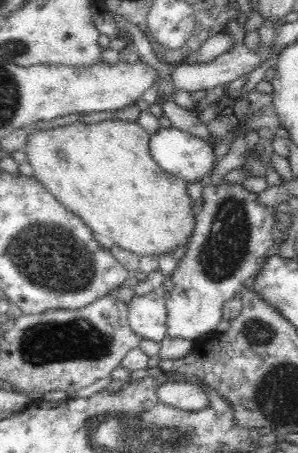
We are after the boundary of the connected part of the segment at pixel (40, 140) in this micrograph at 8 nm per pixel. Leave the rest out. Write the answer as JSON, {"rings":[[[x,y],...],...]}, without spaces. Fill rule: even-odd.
{"rings":[[[115,118],[99,123],[83,123],[81,119],[77,119],[76,122],[67,124],[65,126],[53,127],[43,130],[33,130],[25,140],[25,145],[21,148],[21,151],[25,154],[25,160],[33,168],[33,177],[38,181],[53,197],[69,211],[77,215],[82,222],[89,227],[92,233],[103,235],[103,237],[109,237],[113,239],[113,243],[127,249],[138,256],[154,255],[159,253],[172,251],[174,246],[183,243],[186,247],[186,241],[189,235],[191,235],[194,226],[194,215],[191,212],[191,202],[189,194],[185,190],[186,180],[178,179],[176,175],[171,175],[166,171],[163,171],[157,164],[153,162],[151,154],[149,154],[149,138],[145,128],[142,128],[137,121],[123,120],[123,118]]]}

